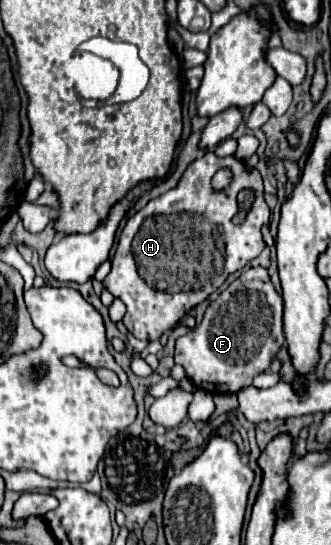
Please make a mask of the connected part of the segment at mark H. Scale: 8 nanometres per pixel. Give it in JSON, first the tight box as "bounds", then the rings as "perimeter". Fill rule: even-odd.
{"bounds":[103,152,269,340],"perimeter":[[[205,152],[195,160],[181,176],[177,188],[149,202],[127,220],[121,232],[111,260],[111,272],[103,284],[113,296],[125,302],[127,312],[123,324],[127,330],[139,340],[159,340],[191,308],[201,304],[213,290],[219,290],[229,274],[241,270],[249,260],[261,254],[265,248],[261,226],[269,220],[269,214],[269,206],[263,198],[263,180],[257,168],[245,166],[237,156],[219,158],[213,152]],[[223,166],[231,168],[233,182],[225,192],[213,194],[209,184],[211,176]],[[243,188],[255,190],[253,210],[245,210],[237,200]],[[211,216],[221,216],[223,220],[215,222]]]}

